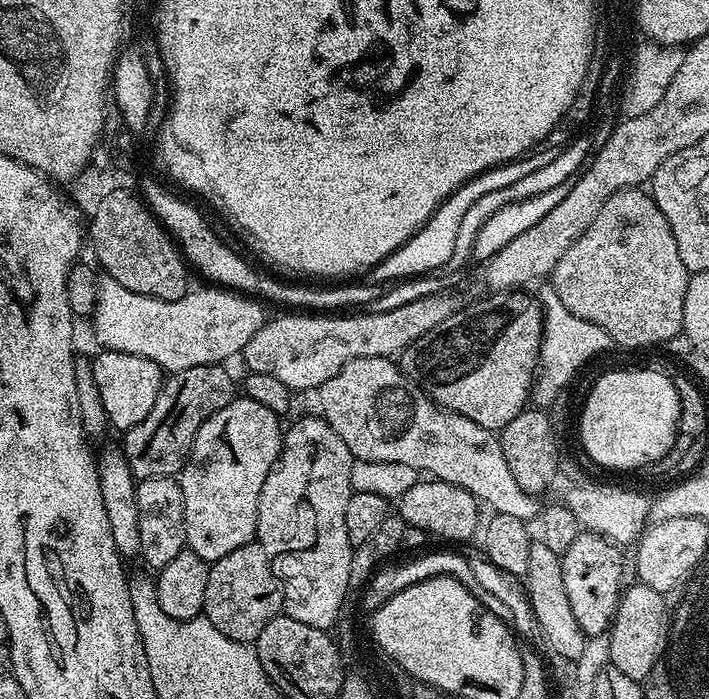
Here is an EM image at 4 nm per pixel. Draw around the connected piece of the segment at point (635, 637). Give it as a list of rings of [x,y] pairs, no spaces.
[[[639,582],[625,587],[620,594],[616,613],[607,633],[609,638],[611,667],[622,670],[630,678],[644,676],[663,647],[665,615],[670,604],[665,593]]]

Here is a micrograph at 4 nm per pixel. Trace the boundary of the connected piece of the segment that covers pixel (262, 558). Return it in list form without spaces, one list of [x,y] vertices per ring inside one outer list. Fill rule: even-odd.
[[[253,542],[238,550],[230,550],[226,558],[209,567],[206,578],[206,598],[202,615],[226,638],[252,644],[262,634],[262,626],[282,612],[280,581],[272,573],[270,553],[263,544]]]

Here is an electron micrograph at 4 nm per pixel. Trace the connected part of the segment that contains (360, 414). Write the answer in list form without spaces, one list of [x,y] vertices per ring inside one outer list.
[[[386,356],[354,358],[320,387],[318,396],[319,411],[324,421],[334,429],[338,438],[342,438],[342,442],[346,442],[356,460],[402,462],[402,466],[414,466],[417,473],[465,488],[481,505],[489,504],[493,513],[510,514],[525,522],[535,521],[539,517],[542,504],[536,501],[539,499],[533,493],[522,490],[518,482],[514,482],[514,474],[510,474],[510,466],[506,466],[506,458],[502,454],[499,435],[493,429],[483,428],[470,418],[435,404],[395,359]]]

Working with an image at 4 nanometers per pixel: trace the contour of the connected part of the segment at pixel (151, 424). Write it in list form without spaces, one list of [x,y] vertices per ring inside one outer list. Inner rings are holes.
[[[223,363],[192,366],[171,373],[161,383],[158,402],[138,426],[123,433],[122,451],[129,469],[137,481],[163,476],[179,477],[190,458],[192,443],[206,418],[218,414],[237,395],[232,376]],[[169,379],[169,380],[168,380]]]

